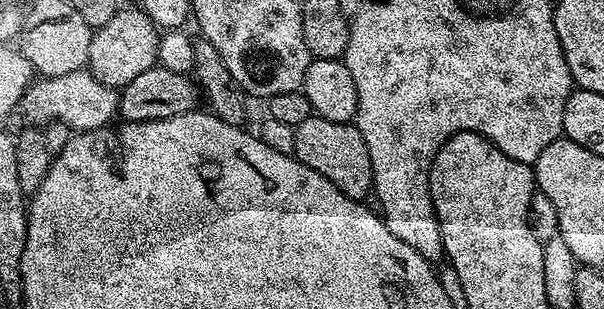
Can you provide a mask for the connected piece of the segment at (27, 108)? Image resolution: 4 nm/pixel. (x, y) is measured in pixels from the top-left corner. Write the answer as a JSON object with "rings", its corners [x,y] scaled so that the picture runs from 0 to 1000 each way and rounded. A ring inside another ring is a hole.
{"rings":[[[146,223],[111,233],[89,252],[70,249],[56,262],[35,317],[33,366],[41,366],[55,401],[79,401],[89,388],[111,405],[121,427],[166,421],[179,411],[180,395],[195,366],[195,294],[185,278],[171,272]],[[68,262],[68,265],[66,265]]]}

